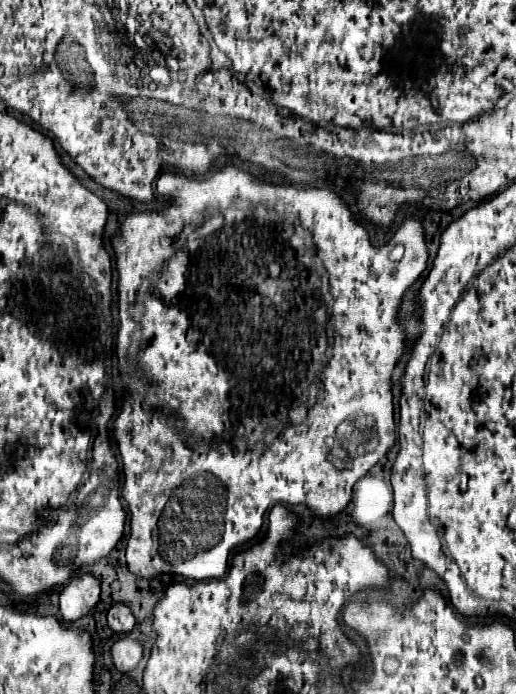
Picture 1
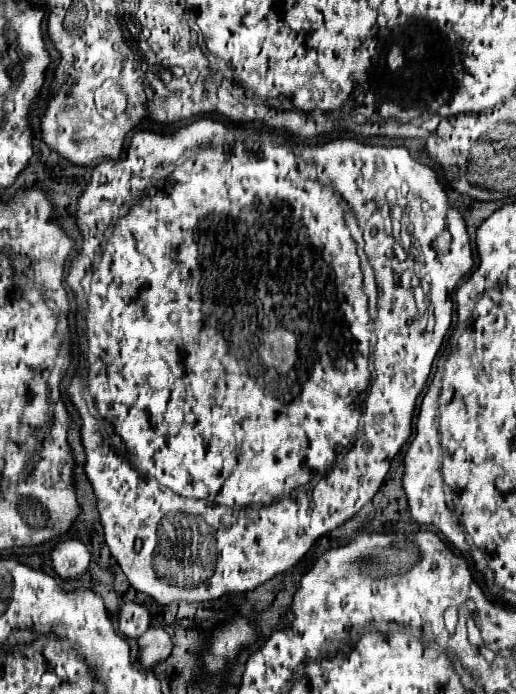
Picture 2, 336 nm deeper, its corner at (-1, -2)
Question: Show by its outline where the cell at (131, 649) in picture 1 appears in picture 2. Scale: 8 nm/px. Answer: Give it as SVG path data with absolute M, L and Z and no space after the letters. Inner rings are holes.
M149 627L149 631L145 631L139 639L139 661L143 667L153 667L159 661L165 661L171 655L173 649L173 639L159 627Z

